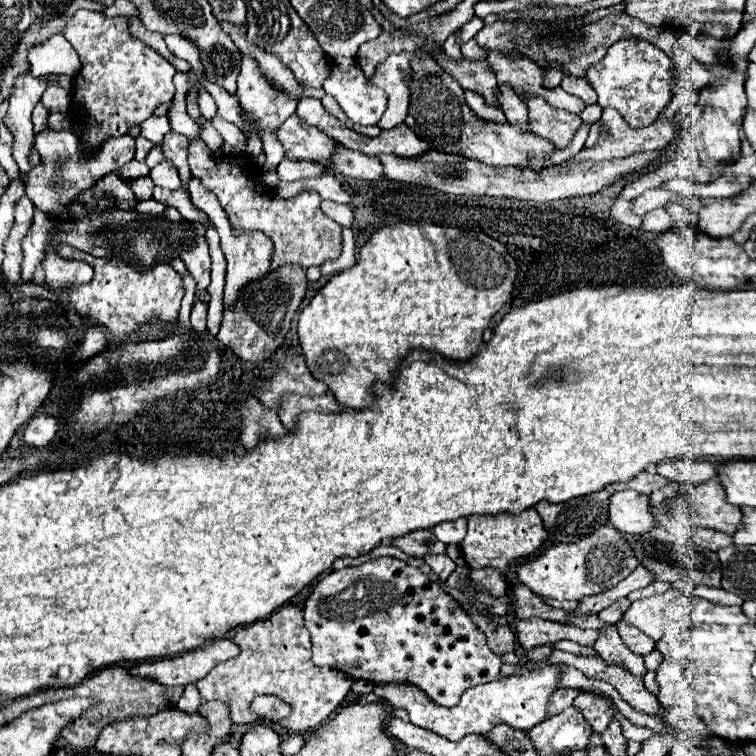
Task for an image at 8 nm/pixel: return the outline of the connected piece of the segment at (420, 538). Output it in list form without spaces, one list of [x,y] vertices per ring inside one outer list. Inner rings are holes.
[[[430,528],[408,532],[400,538],[394,538],[392,544],[398,546],[402,552],[406,552],[410,556],[418,556],[418,558],[424,558],[428,554],[444,554],[446,552],[446,546],[440,540],[436,540],[436,536]]]

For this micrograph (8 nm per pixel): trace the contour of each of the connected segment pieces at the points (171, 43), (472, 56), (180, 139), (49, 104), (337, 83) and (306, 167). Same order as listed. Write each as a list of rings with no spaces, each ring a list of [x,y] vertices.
[[[179,34],[166,35],[164,39],[168,44],[168,50],[174,56],[190,62],[190,66],[192,66],[190,76],[194,82],[198,82],[198,72],[202,70],[202,64],[200,64],[200,52],[196,52],[196,46],[192,44],[192,40],[184,40],[184,36]]]
[[[472,38],[468,40],[466,44],[462,44],[462,54],[468,58],[468,60],[484,60],[486,58],[486,52],[478,46],[478,42]]]
[[[166,134],[166,138],[162,140],[162,152],[164,152],[164,158],[168,162],[174,164],[174,168],[178,170],[180,174],[180,180],[182,180],[182,188],[188,192],[188,180],[190,180],[190,168],[188,168],[188,138],[182,136],[182,134]]]
[[[50,84],[44,90],[42,102],[52,112],[70,112],[70,94],[64,88],[60,88],[58,84]]]
[[[354,58],[332,60],[330,76],[322,86],[326,94],[334,96],[336,100],[346,100],[346,116],[352,118],[354,124],[374,126],[386,112],[386,92],[370,84]]]
[[[284,158],[284,160],[278,164],[278,174],[280,174],[280,176],[286,174],[288,178],[284,178],[284,180],[292,182],[292,180],[302,180],[302,178],[316,178],[316,176],[324,174],[326,168],[328,168],[328,166],[316,164],[316,162]]]

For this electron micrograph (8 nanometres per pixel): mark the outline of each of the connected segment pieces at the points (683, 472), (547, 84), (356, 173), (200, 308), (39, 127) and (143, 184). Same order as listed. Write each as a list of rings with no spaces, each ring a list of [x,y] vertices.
[[[666,460],[656,464],[656,472],[666,480],[702,484],[714,476],[712,464],[704,460]]]
[[[549,66],[543,70],[543,85],[547,89],[552,89],[560,85],[563,74],[560,73],[559,68]]]
[[[336,146],[336,154],[332,156],[332,166],[336,172],[356,178],[356,180],[366,180],[366,182],[378,182],[384,178],[384,170],[378,158],[368,158],[362,152],[348,150],[344,146]]]
[[[196,300],[196,302],[194,302],[194,308],[192,308],[190,320],[192,320],[192,328],[194,328],[198,334],[202,334],[202,332],[206,330],[206,312],[208,312],[208,306],[202,304],[200,300]]]
[[[38,102],[34,106],[34,112],[32,112],[32,124],[34,124],[34,134],[40,134],[46,126],[48,126],[48,116],[50,112],[42,108],[42,102]]]
[[[138,178],[138,180],[128,180],[128,184],[132,186],[134,194],[136,194],[136,200],[150,200],[152,198],[152,190],[154,190],[154,184],[150,178]]]

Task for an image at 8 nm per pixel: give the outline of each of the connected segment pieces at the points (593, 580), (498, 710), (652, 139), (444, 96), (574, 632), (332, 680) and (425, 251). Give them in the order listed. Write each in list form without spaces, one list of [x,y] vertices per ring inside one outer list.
[[[612,526],[598,528],[592,536],[576,544],[552,544],[542,554],[520,562],[516,566],[516,576],[522,584],[526,584],[534,594],[542,598],[556,600],[582,600],[584,596],[594,596],[608,588],[614,588],[620,580],[624,580],[638,566],[632,550],[626,540]]]
[[[544,666],[540,670],[532,670],[530,674],[516,674],[516,676],[506,676],[500,678],[498,682],[488,682],[480,684],[474,688],[468,688],[460,702],[452,708],[444,708],[428,700],[428,696],[418,690],[416,686],[406,686],[406,684],[381,684],[375,685],[373,693],[384,698],[396,708],[404,708],[410,716],[410,722],[432,730],[448,740],[460,740],[470,732],[490,732],[496,724],[508,724],[510,728],[516,730],[530,730],[532,726],[540,724],[546,718],[546,706],[548,706],[548,696],[556,690],[560,678],[560,668],[558,666]]]
[[[606,108],[602,118],[600,118],[600,124],[602,128],[606,130],[606,136],[600,136],[598,142],[590,148],[590,150],[580,150],[572,162],[586,162],[586,160],[592,160],[592,162],[600,162],[600,160],[618,160],[618,158],[624,158],[624,156],[632,156],[636,152],[650,152],[650,150],[662,150],[664,146],[670,144],[670,140],[674,138],[676,134],[676,126],[670,122],[670,120],[656,120],[654,124],[646,126],[646,128],[628,128],[628,124],[624,124],[622,116],[612,110],[612,108]]]
[[[416,56],[412,60],[412,80],[410,80],[410,110],[406,124],[430,144],[432,150],[460,154],[470,160],[484,162],[488,166],[516,166],[526,160],[546,160],[554,146],[548,140],[532,132],[522,132],[512,124],[496,124],[478,118],[464,100],[464,90],[460,84],[446,74],[446,70],[436,64],[432,56]]]
[[[516,618],[514,630],[518,644],[526,650],[542,644],[554,644],[558,640],[572,640],[582,646],[592,646],[594,640],[598,638],[598,630],[582,630],[572,624],[560,624],[542,618],[526,618],[526,620]]]
[[[286,604],[270,618],[244,626],[236,632],[232,642],[240,648],[240,654],[216,664],[200,682],[196,680],[194,684],[204,700],[220,700],[228,704],[234,724],[260,722],[260,718],[250,710],[250,704],[256,696],[264,694],[278,696],[292,708],[290,716],[280,720],[280,724],[294,734],[316,728],[343,702],[346,681],[350,681],[350,676],[328,666],[320,668],[310,660],[310,636],[304,628],[302,608],[296,604]]]
[[[394,224],[394,226],[386,226],[386,228],[378,230],[366,246],[362,246],[356,266],[352,266],[348,270],[342,270],[340,274],[334,274],[330,278],[330,282],[300,312],[300,316],[298,316],[298,338],[300,338],[300,346],[302,346],[302,352],[304,352],[304,358],[306,358],[306,366],[308,366],[310,374],[316,380],[320,380],[328,386],[328,390],[334,394],[334,398],[336,398],[336,402],[340,402],[340,406],[354,408],[354,410],[366,408],[366,406],[372,404],[372,392],[368,392],[370,386],[374,382],[392,380],[392,374],[396,372],[396,366],[414,348],[434,350],[434,352],[438,352],[438,354],[442,354],[450,360],[458,360],[458,362],[470,360],[478,352],[478,346],[482,342],[482,334],[484,334],[486,326],[490,324],[492,316],[510,300],[514,280],[516,280],[516,272],[518,272],[516,262],[508,254],[508,250],[504,248],[504,244],[500,244],[498,240],[494,240],[494,238],[482,234],[482,232],[448,228],[448,226],[438,226],[438,224]]]

